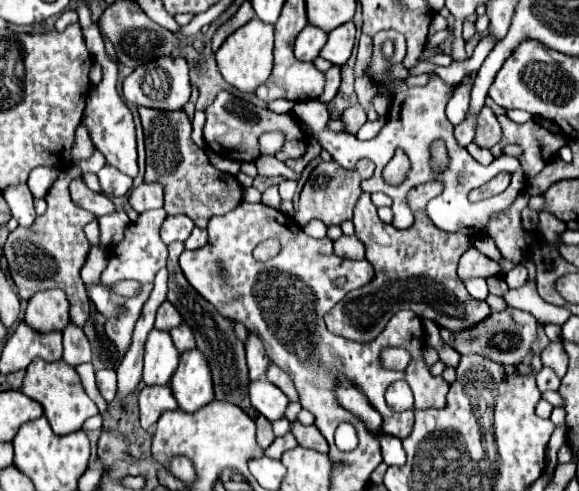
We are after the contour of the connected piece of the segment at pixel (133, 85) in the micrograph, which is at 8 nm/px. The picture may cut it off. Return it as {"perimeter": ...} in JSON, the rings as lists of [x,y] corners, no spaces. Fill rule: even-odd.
{"perimeter":[[[156,57],[146,65],[138,65],[122,83],[126,101],[152,109],[182,109],[190,99],[190,77],[188,63],[184,57]]]}

